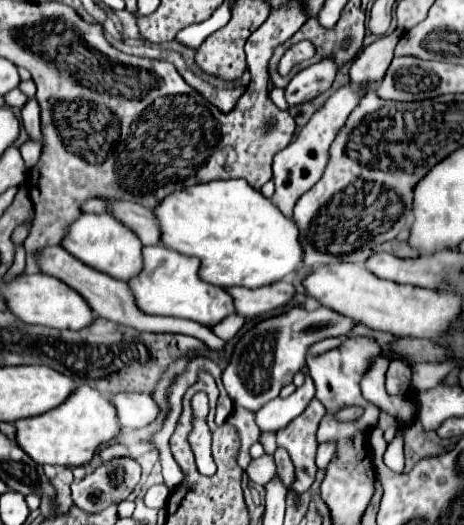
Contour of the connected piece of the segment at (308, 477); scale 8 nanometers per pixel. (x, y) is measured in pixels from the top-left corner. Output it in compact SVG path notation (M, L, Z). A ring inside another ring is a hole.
M312 399L312 403L304 409L302 415L298 415L294 421L288 423L288 427L280 429L276 433L278 447L284 447L296 467L296 481L292 485L292 491L302 495L310 489L316 477L316 449L318 449L318 423L326 409L320 405L320 401Z

